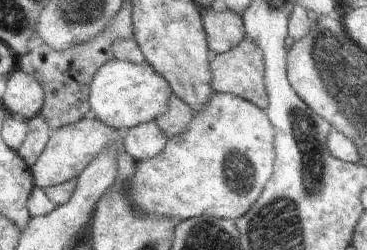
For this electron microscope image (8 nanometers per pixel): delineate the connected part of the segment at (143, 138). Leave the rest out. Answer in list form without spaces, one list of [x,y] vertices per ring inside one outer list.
[[[154,122],[141,123],[123,131],[123,146],[136,161],[155,158],[168,139]]]

